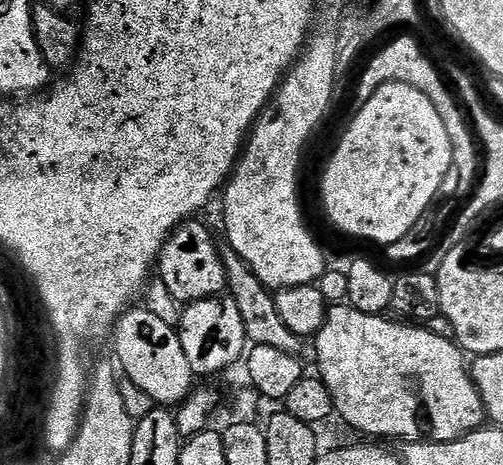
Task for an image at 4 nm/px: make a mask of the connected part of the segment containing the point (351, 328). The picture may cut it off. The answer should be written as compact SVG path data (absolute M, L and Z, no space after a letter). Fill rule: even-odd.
M339 302L327 309L327 320L321 326L318 336L314 337L315 356L319 359L318 379L323 381L323 385L329 390L329 394L335 403L335 412L345 423L351 428L356 428L359 432L368 432L368 437L379 438L375 436L392 436L398 442L410 442L413 440L432 440L433 442L449 442L456 440L462 436L466 436L469 432L474 432L476 428L484 423L485 413L483 410L483 399L477 390L477 386L471 380L468 361L465 359L465 353L459 347L455 340L446 340L445 338L437 338L437 334L433 334L425 326L412 326L407 322L399 322L403 324L394 324L393 321L387 320L386 315L370 316L364 312L359 312L356 308L352 308L350 303Z

